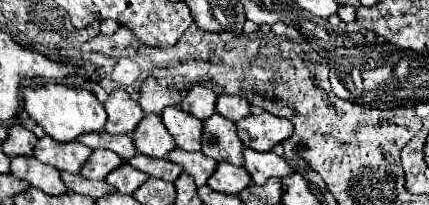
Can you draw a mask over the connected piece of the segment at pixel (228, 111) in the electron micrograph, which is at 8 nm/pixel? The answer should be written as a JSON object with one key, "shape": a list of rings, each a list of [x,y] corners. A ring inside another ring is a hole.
{"shape":[[[220,94],[216,100],[216,112],[222,114],[224,118],[238,122],[240,118],[250,114],[250,106],[246,102],[246,98],[242,96],[228,96],[228,94]]]}

